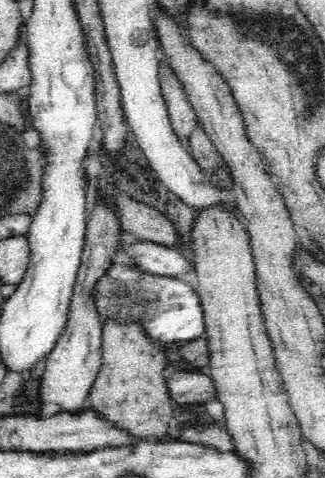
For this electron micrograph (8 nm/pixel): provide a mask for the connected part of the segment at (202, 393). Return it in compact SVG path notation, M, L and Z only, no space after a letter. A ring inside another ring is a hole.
M196 371L173 372L168 376L169 395L179 404L202 403L217 398L213 379Z

